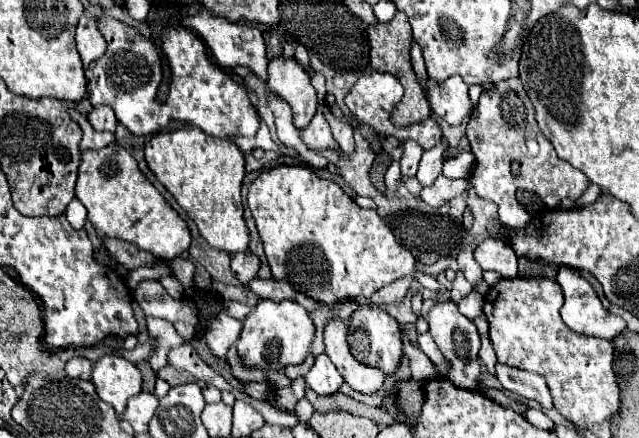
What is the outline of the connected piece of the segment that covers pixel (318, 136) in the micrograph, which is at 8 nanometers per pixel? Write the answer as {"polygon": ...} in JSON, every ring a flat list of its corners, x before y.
{"polygon":[[319,110,313,116,313,120,309,122,309,126,305,130,301,130,301,138,309,148,315,148,315,150,323,150,323,148,337,150,339,148,333,134,331,134,331,128,329,128,325,116]]}

